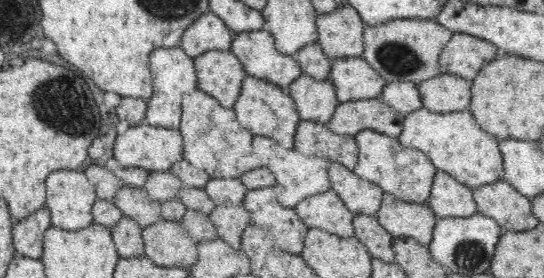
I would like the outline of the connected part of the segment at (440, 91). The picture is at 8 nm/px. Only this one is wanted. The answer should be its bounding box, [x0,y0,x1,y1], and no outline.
[417,74,471,113]

